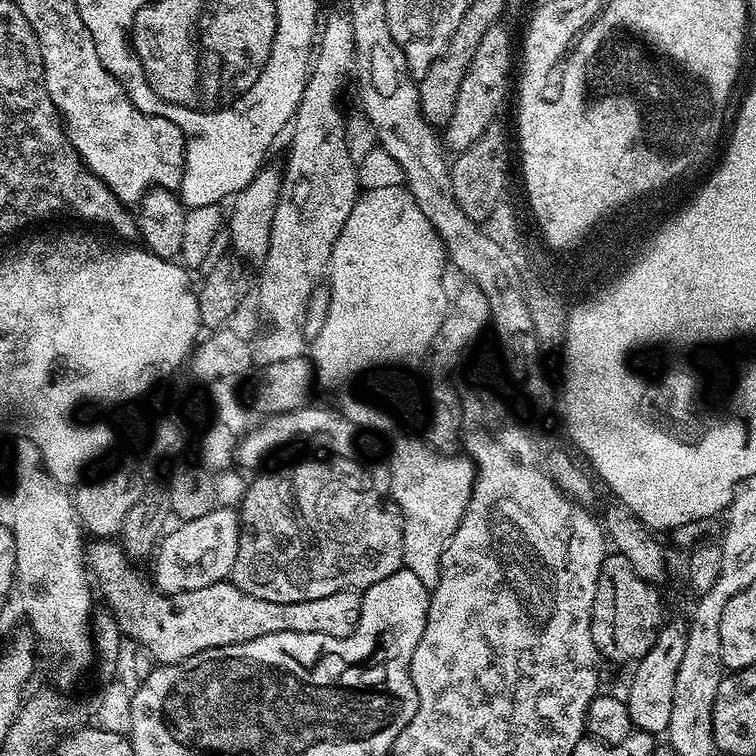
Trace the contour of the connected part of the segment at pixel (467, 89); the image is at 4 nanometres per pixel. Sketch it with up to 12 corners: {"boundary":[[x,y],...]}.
{"boundary":[[486,30],[442,132],[464,153],[497,123],[514,84],[512,40]]}

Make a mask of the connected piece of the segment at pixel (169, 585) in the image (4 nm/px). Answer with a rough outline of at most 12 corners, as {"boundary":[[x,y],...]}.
{"boundary":[[217,506],[165,533],[154,584],[166,596],[231,577],[239,513]]}

